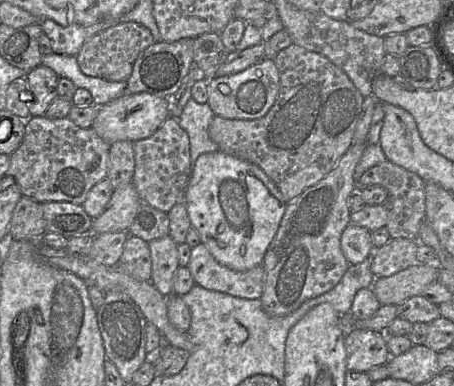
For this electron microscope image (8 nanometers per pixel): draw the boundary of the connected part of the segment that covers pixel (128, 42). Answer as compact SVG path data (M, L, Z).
M123 22L109 27L91 38L76 55L80 70L88 76L107 81L127 81L132 73L136 58L154 42L150 30L137 22Z

